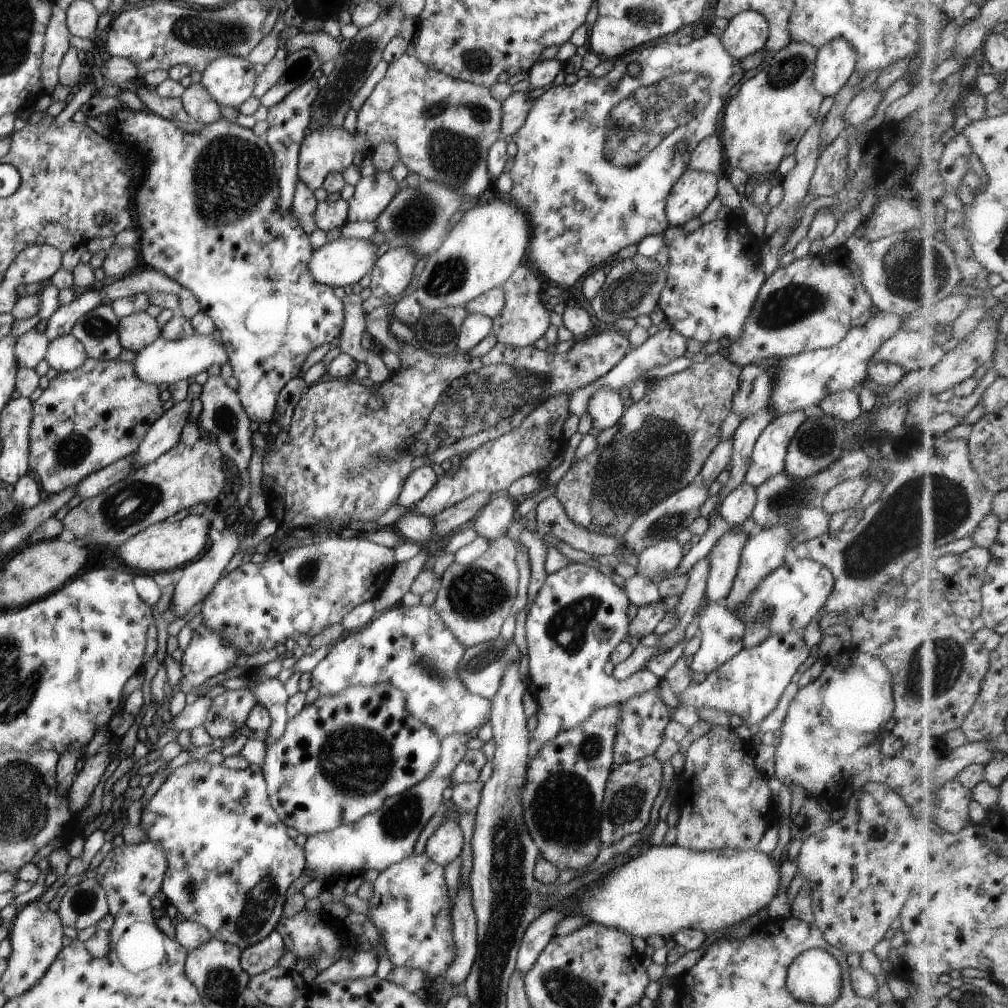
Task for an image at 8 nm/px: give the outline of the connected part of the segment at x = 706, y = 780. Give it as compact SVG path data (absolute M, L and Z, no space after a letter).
M711 725L705 734L694 739L684 750L682 771L676 777L679 818L674 826L675 845L694 851L756 848L761 835L777 818L777 814L772 802L773 795L767 787L768 777L753 763L755 748L751 740L739 738L731 727Z

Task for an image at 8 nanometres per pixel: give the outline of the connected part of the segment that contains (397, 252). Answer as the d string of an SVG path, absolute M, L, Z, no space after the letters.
M391 247L381 256L375 259L370 270L369 290L370 294L377 298L383 298L387 302L393 300L396 294L405 290L411 278L413 278L413 265L417 262L418 256L405 247Z

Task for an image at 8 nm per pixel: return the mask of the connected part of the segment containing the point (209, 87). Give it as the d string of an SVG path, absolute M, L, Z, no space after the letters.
M231 55L213 59L200 75L201 86L220 107L237 109L252 95L256 83L253 65L243 57Z

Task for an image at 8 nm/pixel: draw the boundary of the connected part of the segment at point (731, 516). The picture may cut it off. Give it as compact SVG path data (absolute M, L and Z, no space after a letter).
M741 482L720 500L717 506L717 512L732 527L740 525L750 516L755 503L755 487Z

